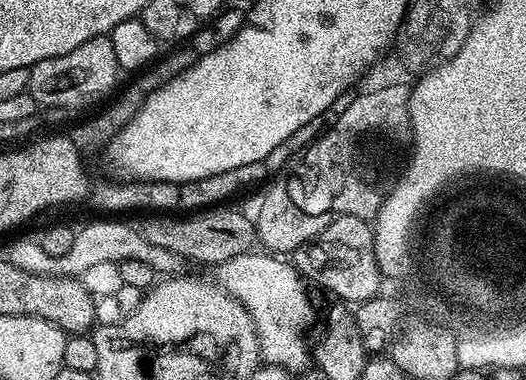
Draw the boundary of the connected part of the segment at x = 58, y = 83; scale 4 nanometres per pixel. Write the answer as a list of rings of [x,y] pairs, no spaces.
[[[109,36],[88,39],[88,43],[80,43],[80,47],[76,47],[76,51],[68,51],[68,55],[40,59],[40,63],[31,65],[29,71],[28,91],[43,110],[90,109],[93,105],[101,106],[119,88],[120,70]]]

